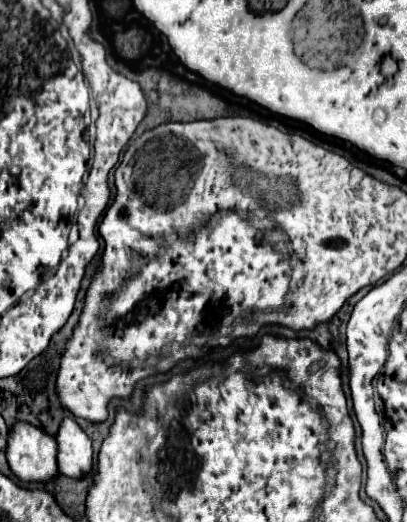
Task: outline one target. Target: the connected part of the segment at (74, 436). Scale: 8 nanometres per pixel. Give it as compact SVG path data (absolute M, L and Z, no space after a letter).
M64 417L56 435L58 469L68 477L82 477L92 467L92 441L74 417Z

